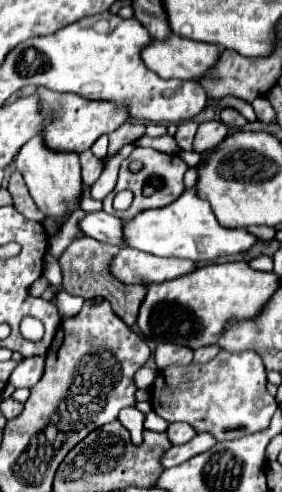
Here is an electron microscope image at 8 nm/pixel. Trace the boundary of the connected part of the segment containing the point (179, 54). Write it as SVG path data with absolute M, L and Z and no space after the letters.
M171 34L163 42L151 40L141 56L145 66L165 80L201 80L219 62L219 48Z

